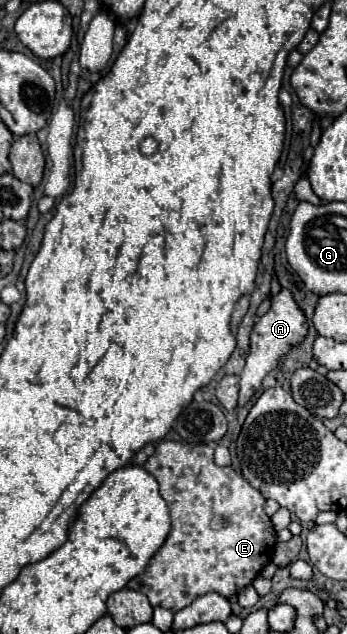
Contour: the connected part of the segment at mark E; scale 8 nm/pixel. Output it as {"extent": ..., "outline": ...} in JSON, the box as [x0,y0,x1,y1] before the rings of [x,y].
{"extent":[127,441,275,613],"outline":[[[161,441],[155,447],[155,453],[147,459],[145,469],[153,473],[161,485],[161,495],[169,505],[173,527],[163,547],[151,559],[149,569],[143,575],[131,579],[127,587],[145,593],[153,607],[165,607],[175,613],[205,593],[213,591],[229,599],[251,585],[271,561],[275,549],[275,529],[269,515],[265,513],[263,495],[241,475],[237,475],[231,465],[217,467],[213,461],[213,447],[209,445],[189,447],[175,441]]]}

